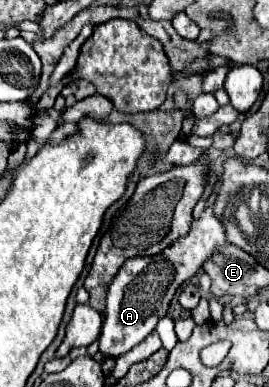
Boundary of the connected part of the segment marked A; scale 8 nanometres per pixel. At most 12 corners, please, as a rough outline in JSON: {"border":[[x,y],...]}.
{"border":[[208,207],[186,237],[114,277],[104,357],[144,341],[176,289],[226,245]]}

